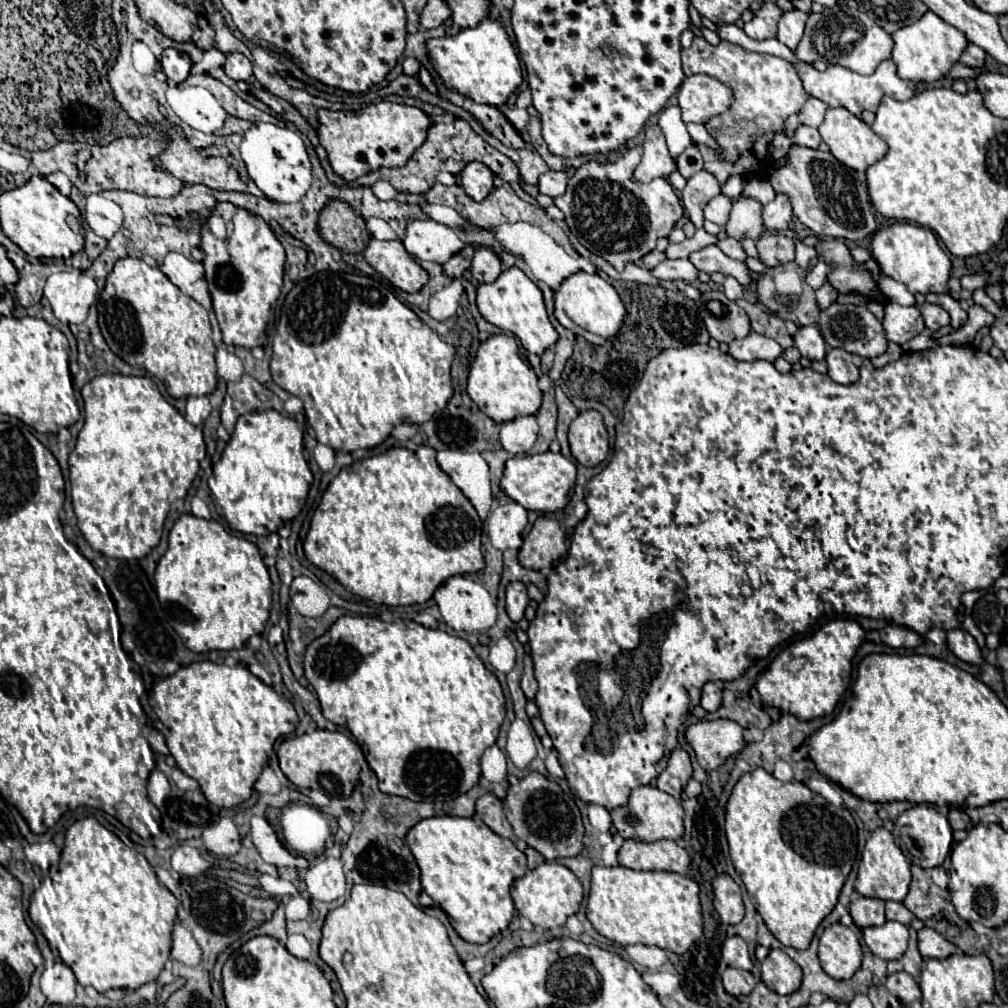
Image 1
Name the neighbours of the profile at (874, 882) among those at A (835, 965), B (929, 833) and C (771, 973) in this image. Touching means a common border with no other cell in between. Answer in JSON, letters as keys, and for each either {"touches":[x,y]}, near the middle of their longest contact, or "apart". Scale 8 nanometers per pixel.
{"A":"apart","B":{"touches":[900,848]},"C":"apart"}

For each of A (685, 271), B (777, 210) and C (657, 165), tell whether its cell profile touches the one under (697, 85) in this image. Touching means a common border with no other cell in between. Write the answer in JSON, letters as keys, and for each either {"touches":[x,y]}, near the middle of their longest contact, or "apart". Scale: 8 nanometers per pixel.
{"A":"apart","B":"apart","C":"apart"}

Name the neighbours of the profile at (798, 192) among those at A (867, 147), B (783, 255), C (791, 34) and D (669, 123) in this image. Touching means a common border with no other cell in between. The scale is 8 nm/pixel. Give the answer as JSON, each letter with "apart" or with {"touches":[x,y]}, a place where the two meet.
{"A":{"touches":[843,163]},"B":"apart","C":"apart","D":"apart"}

